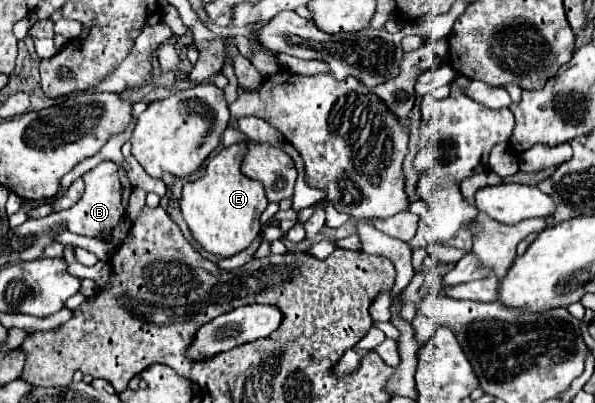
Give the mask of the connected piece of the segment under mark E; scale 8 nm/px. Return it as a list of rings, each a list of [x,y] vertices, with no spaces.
[[[246,142],[222,148],[208,162],[204,174],[198,180],[186,182],[182,188],[182,216],[188,222],[194,238],[212,254],[234,256],[246,250],[260,232],[260,214],[268,206],[264,186],[242,174],[240,164],[246,154]]]

